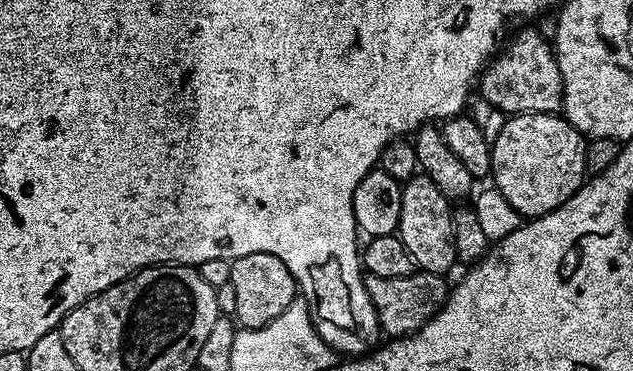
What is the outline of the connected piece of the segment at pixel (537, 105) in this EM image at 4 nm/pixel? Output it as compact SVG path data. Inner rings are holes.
M523 30L507 47L500 49L487 63L477 82L477 90L483 93L487 106L501 110L507 116L517 114L559 114L563 109L563 81L561 68L555 59L552 43L547 42L535 30Z

